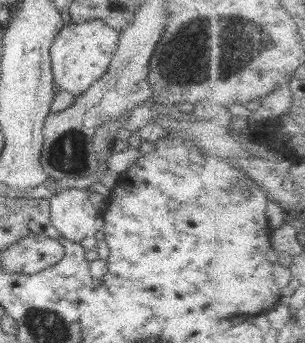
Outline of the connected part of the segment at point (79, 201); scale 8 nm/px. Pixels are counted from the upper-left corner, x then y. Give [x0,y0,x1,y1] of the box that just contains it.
[48,188,99,243]

